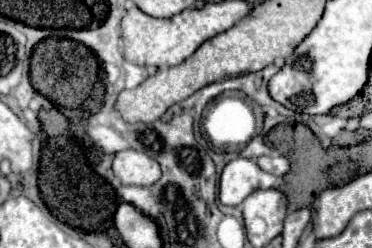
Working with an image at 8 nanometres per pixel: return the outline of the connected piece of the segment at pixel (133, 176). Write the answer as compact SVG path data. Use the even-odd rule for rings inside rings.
M120 150L112 158L112 172L122 184L152 186L160 180L160 166L136 150Z

